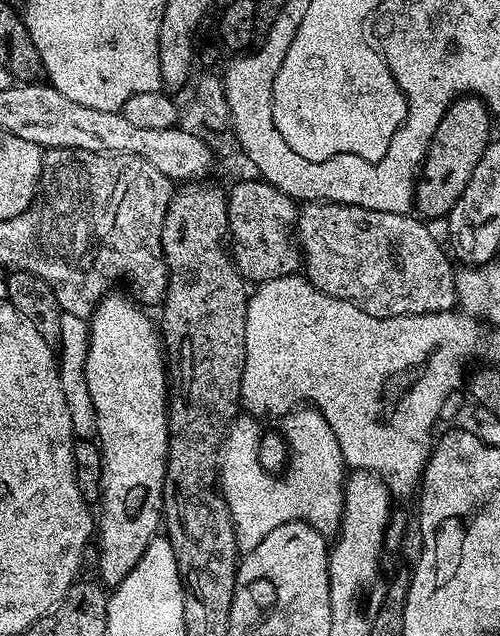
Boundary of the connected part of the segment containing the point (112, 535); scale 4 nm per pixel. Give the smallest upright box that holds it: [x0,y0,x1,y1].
[85,291,169,587]

